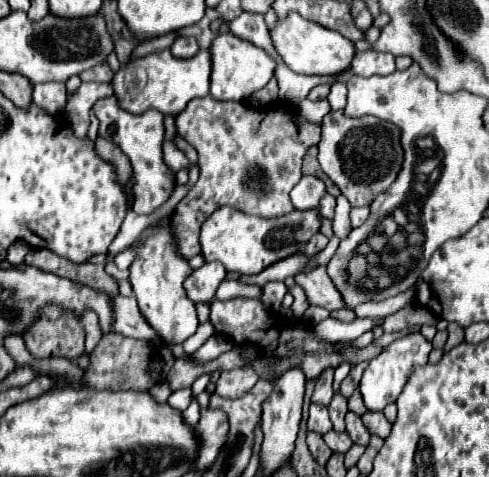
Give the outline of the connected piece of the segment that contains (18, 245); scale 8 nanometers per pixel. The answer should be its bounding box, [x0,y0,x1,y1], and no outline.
[6,240,31,265]

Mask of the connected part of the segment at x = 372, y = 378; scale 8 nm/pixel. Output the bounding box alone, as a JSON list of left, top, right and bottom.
[360,331,432,411]

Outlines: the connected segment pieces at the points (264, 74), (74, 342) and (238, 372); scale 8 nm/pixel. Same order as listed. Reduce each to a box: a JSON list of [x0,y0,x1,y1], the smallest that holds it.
[[210,33,276,101],[24,305,86,359],[216,369,258,399]]

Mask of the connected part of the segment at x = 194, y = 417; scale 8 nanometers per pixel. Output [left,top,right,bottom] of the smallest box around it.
[182,397,200,425]

